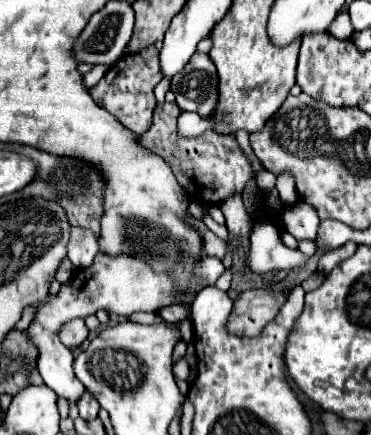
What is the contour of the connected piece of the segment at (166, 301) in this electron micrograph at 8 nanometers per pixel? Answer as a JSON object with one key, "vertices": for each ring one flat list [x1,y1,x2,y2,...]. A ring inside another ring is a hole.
{"vertices":[[98,254,90,268,80,270,76,278,62,284,56,296,48,296,40,302,40,310,28,328,28,334,40,352,38,370,44,384,52,388,60,398,66,398,72,402,78,402,86,390,74,376,74,370,72,370,74,356,70,348,60,344,60,338,58,338,58,330,64,322,72,318,86,318,88,314,96,314,96,310,116,312,120,316,122,314,130,316,134,312,158,312,160,308,174,304,174,294,176,294,176,284,168,280,166,274,152,272,152,268,144,260,136,256,126,256,126,254,116,258]]}

